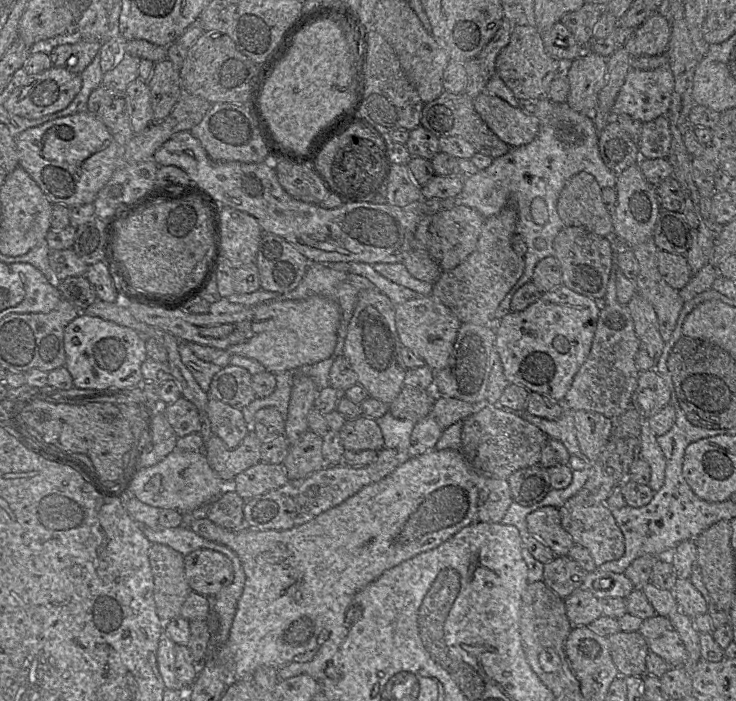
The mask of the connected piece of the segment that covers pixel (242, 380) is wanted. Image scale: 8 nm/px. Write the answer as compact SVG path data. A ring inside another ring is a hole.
M238 368L220 370L210 387L210 399L240 411L251 407L256 401L254 378Z

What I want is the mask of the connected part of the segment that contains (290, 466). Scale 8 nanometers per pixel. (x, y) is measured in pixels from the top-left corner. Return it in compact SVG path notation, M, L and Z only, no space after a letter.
M309 433L306 438L296 447L292 448L286 468L291 480L308 478L328 466L323 451L323 437Z

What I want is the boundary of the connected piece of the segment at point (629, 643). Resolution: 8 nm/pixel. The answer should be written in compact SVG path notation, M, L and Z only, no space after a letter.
M617 632L608 640L609 652L621 678L642 678L649 650L639 633Z

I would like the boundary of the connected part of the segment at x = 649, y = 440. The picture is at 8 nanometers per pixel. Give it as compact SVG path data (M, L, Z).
M647 420L642 424L639 455L649 466L648 486L652 495L659 488L664 475L664 458L657 444L656 435L649 427Z

